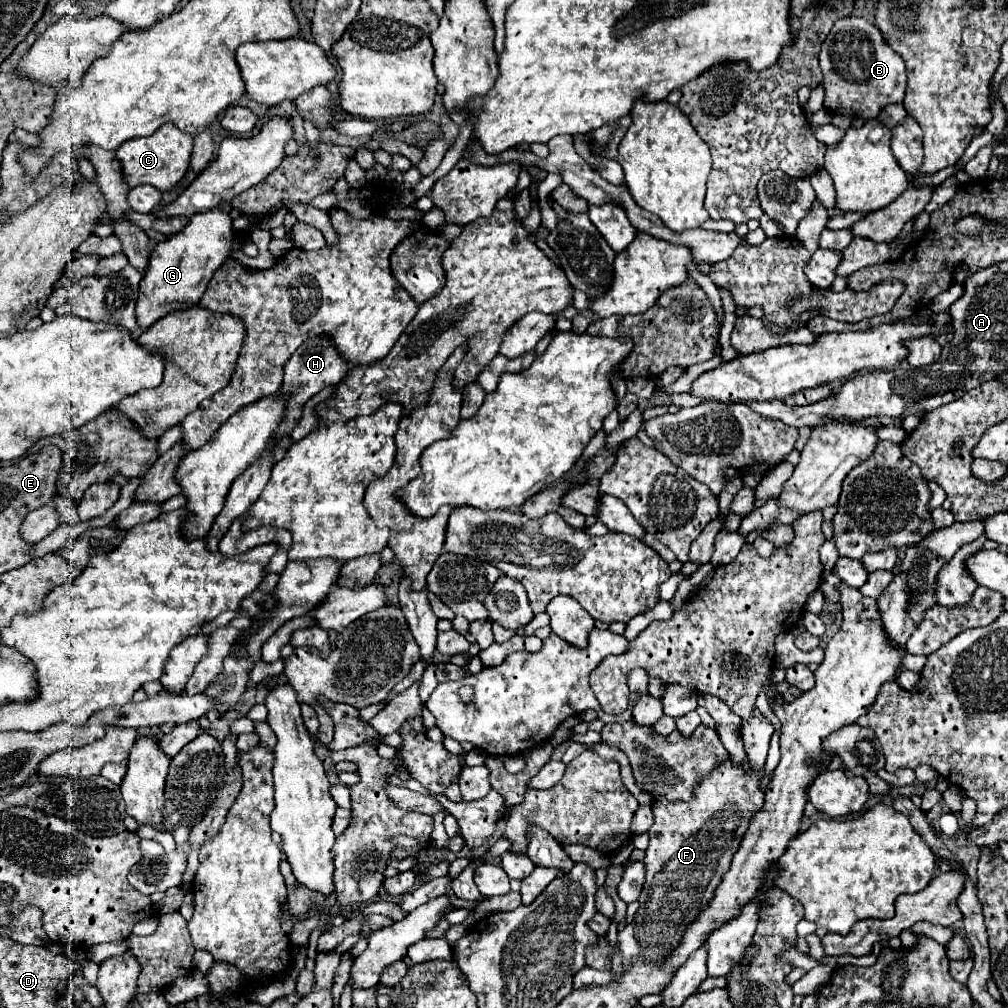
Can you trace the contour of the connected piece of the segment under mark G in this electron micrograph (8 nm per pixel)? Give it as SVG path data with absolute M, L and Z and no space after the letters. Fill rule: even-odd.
M221 201L215 209L191 215L189 223L179 233L173 233L155 245L149 255L147 273L139 285L137 323L141 329L147 329L167 313L193 305L201 299L215 269L219 269L219 265L231 255L233 227L229 211L231 203Z

